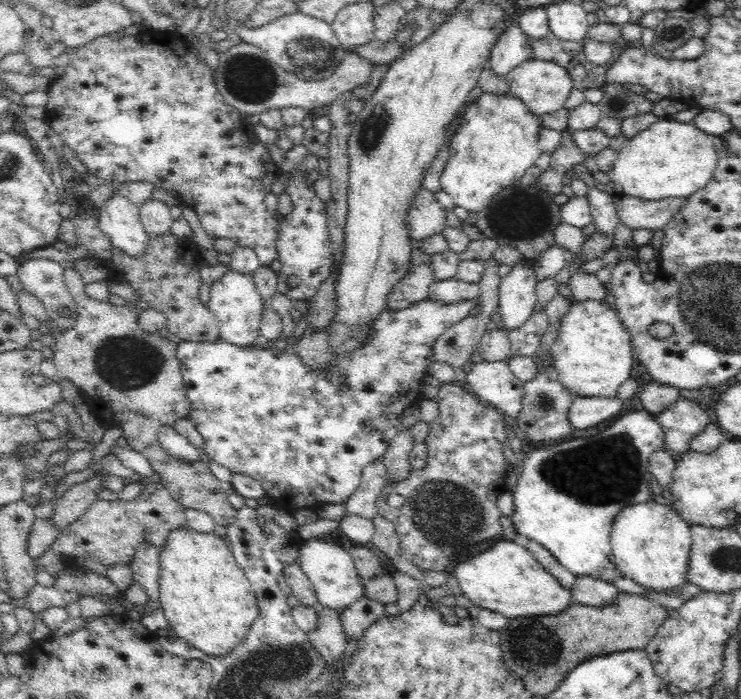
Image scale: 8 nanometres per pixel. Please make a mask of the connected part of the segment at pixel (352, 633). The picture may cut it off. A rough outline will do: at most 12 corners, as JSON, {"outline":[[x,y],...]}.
{"outline":[[363,596],[341,609],[348,638],[360,638],[384,615],[383,604]]}

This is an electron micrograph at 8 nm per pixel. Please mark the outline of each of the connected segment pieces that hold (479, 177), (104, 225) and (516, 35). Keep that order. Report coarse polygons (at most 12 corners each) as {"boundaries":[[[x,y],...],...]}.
{"boundaries":[[[509,91],[465,108],[439,178],[479,213],[540,156],[540,117]],[[114,192],[97,223],[112,246],[138,258],[148,233],[139,206]],[[520,25],[492,46],[488,69],[504,79],[533,58]]]}

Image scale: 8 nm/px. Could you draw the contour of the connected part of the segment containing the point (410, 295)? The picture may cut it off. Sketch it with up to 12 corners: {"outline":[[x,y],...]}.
{"outline":[[413,261],[392,286],[386,308],[402,310],[428,296],[435,276]]}

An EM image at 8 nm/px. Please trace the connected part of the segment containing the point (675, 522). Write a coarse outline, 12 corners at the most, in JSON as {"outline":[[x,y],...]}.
{"outline":[[653,498],[616,512],[612,562],[657,592],[679,589],[689,525]]}

